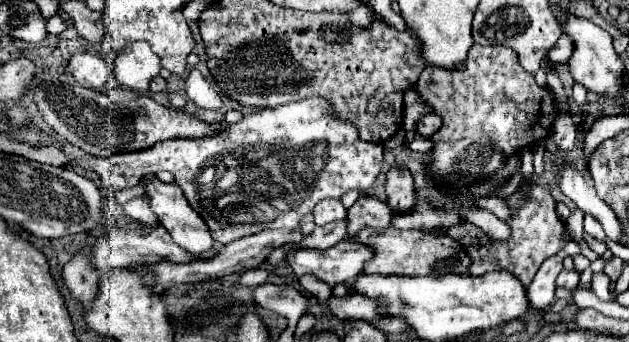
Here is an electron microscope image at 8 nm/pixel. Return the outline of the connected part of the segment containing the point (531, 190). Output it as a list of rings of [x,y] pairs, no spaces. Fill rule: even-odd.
[[[535,180],[521,184],[519,192],[523,194],[523,204],[519,208],[511,208],[511,218],[507,220],[511,228],[509,240],[489,240],[487,244],[479,246],[465,246],[465,254],[471,258],[469,274],[481,276],[493,270],[509,270],[527,286],[535,278],[539,266],[547,258],[555,255],[563,248],[563,230],[565,224],[555,214],[555,200],[551,194],[539,186]]]

